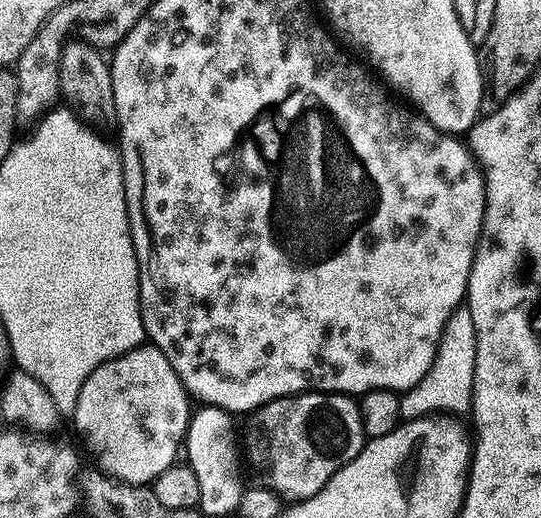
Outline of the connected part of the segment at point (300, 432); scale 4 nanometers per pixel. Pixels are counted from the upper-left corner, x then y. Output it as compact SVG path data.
M307 392L289 398L277 398L258 407L249 415L250 423L244 430L244 450L250 453L250 462L263 474L265 485L275 494L286 500L310 498L348 460L360 452L364 435L362 417L358 411L358 402L349 394L327 394L325 392Z

